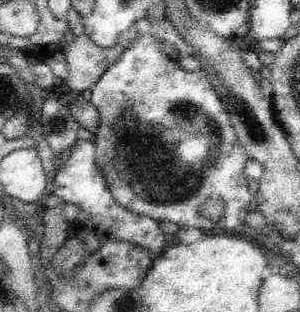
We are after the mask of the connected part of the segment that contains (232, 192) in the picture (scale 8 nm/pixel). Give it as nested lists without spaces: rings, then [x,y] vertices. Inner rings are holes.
[[[151,33],[139,35],[131,41],[131,44],[121,54],[121,58],[117,60],[101,78],[97,80],[97,84],[92,88],[92,97],[90,101],[99,109],[100,123],[93,131],[93,141],[96,146],[96,163],[102,170],[105,180],[108,182],[113,199],[123,209],[129,209],[132,212],[140,214],[140,216],[147,216],[156,221],[173,222],[185,228],[201,228],[201,230],[211,230],[211,228],[225,228],[225,230],[233,230],[235,226],[243,224],[247,212],[254,207],[257,197],[251,195],[248,186],[248,178],[245,174],[244,168],[246,162],[249,160],[247,151],[239,144],[235,129],[230,121],[227,111],[223,108],[223,103],[219,99],[219,95],[213,89],[213,84],[207,79],[207,72],[205,70],[195,70],[195,72],[187,72],[181,70],[174,58],[168,56],[163,52],[163,40],[158,39]],[[157,126],[165,126],[171,130],[157,130]],[[208,199],[219,199],[225,203],[225,210],[219,220],[211,220],[209,217],[201,213],[201,206],[204,201]]]

